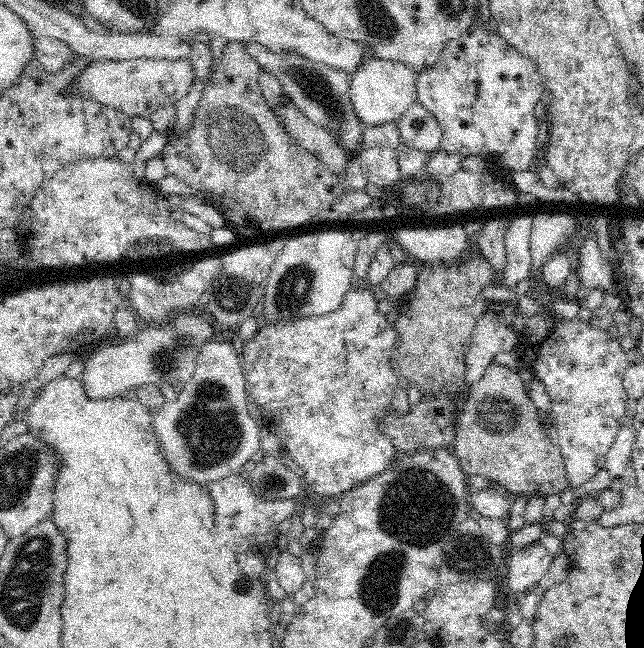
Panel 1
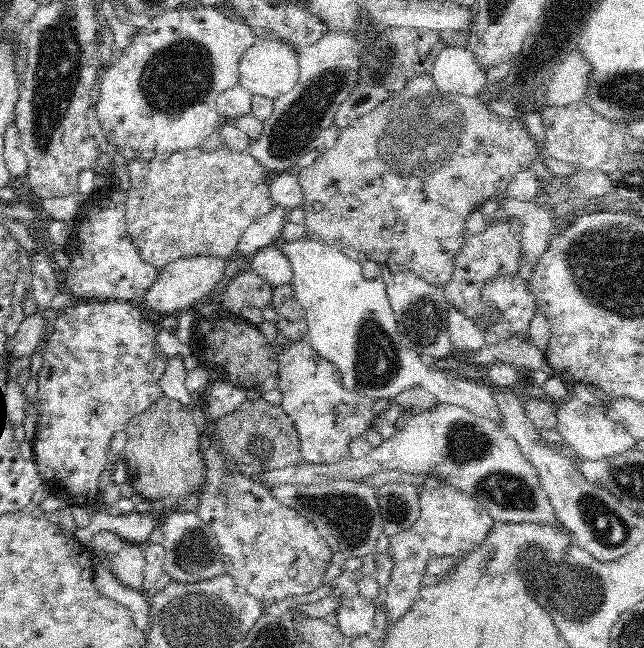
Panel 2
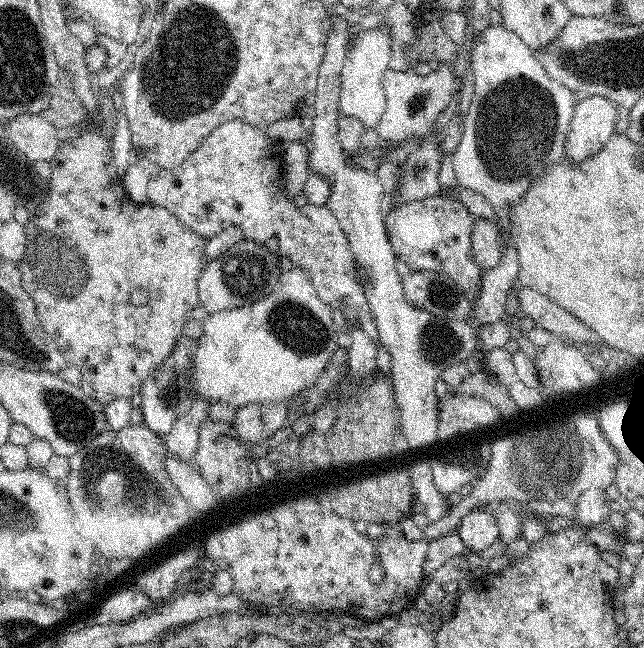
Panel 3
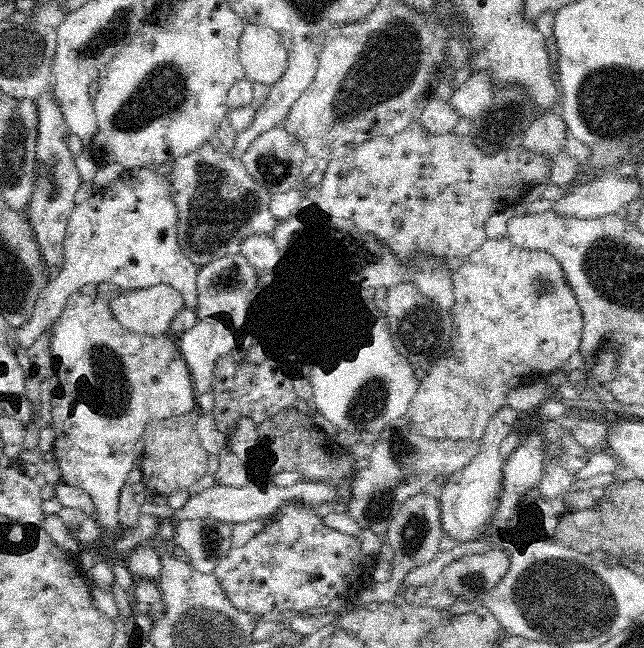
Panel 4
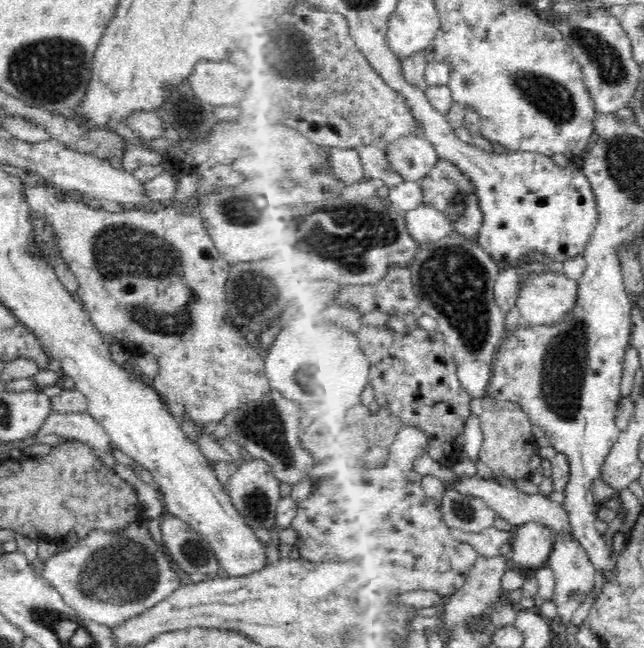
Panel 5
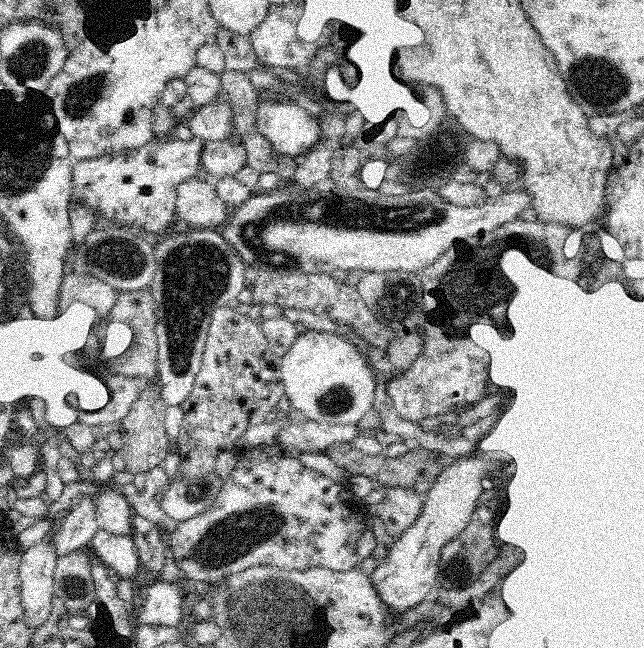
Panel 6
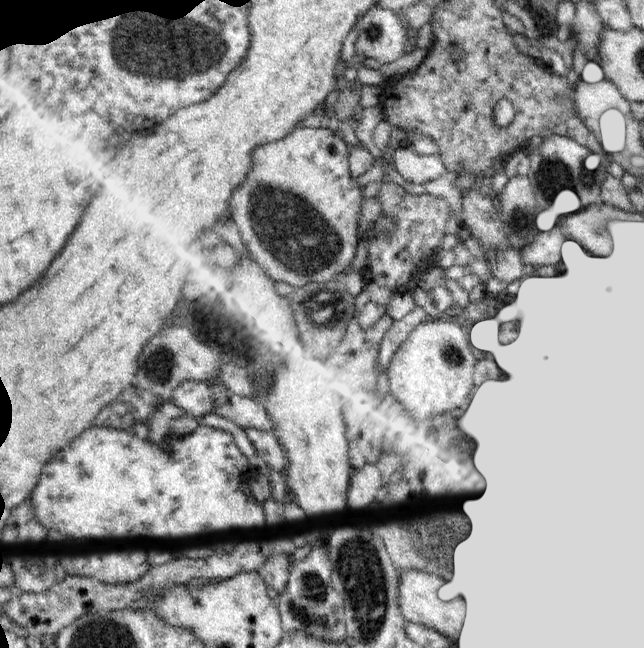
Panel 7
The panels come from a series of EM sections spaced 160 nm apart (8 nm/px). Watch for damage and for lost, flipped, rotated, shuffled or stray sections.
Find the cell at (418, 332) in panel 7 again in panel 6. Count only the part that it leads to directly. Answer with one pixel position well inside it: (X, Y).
(327, 378)

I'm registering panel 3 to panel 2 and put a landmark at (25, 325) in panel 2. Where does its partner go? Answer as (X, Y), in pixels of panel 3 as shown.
(239, 630)

